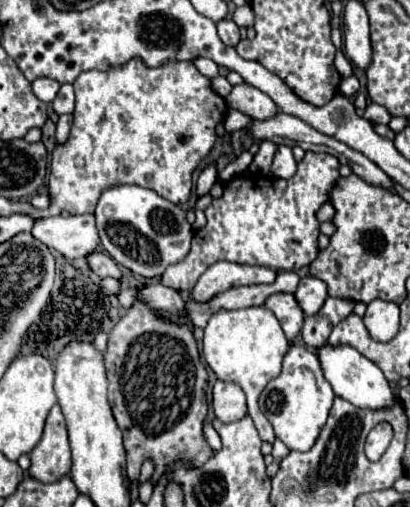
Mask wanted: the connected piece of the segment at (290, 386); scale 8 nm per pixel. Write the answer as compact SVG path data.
M291 345L289 351L285 353L281 375L267 383L267 387L261 393L259 407L263 409L265 417L271 421L275 435L289 449L309 451L315 445L321 427L327 421L333 399L335 399L333 389L321 373L321 365L315 351L309 351L301 345Z

